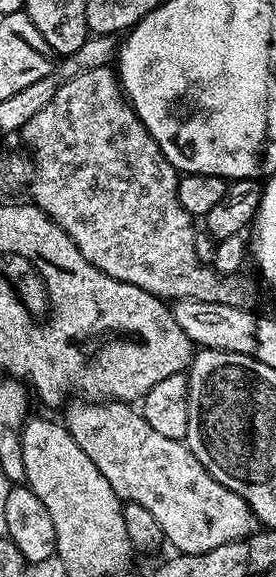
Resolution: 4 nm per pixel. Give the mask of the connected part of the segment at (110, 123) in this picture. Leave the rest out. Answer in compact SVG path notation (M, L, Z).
M110 67L85 70L74 76L72 80L62 81L59 89L53 94L49 106L43 107L38 114L33 114L33 118L29 118L29 122L21 130L22 136L24 142L27 143L28 150L26 149L26 151L33 161L33 175L29 185L30 199L46 216L53 218L53 222L57 222L57 226L61 226L61 230L65 230L65 234L69 234L69 238L73 238L77 250L81 250L81 254L85 254L85 258L89 262L93 262L93 266L97 266L97 270L101 270L102 273L108 274L109 277L116 278L118 281L138 286L141 290L151 293L159 299L171 302L191 298L195 301L223 304L237 309L253 310L258 307L256 304L259 300L260 285L257 280L255 282L245 272L221 275L212 265L203 264L198 260L194 250L196 225L191 225L194 224L193 217L185 210L185 206L179 204L177 198L180 173L167 161L165 154L149 134L149 130L145 130L141 118L131 107L131 101L123 95L123 86L119 82L118 75Z

